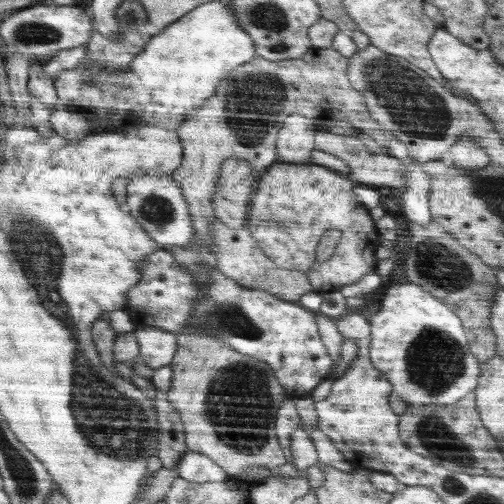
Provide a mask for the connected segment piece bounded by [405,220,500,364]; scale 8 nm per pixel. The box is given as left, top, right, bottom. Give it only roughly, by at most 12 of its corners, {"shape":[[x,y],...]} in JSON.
{"shape":[[433,220],[412,224],[406,280],[461,318],[480,364],[495,269]]}

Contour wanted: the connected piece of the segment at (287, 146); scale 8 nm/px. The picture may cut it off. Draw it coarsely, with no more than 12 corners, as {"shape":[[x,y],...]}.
{"shape":[[289,114],[277,147],[282,163],[310,163],[313,119]]}

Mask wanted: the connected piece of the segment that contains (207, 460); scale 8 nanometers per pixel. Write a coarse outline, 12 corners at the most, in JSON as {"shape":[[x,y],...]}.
{"shape":[[189,450],[178,463],[190,482],[230,481],[215,460]]}

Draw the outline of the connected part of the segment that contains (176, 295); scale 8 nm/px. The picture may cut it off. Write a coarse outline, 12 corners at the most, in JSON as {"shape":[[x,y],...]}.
{"shape":[[174,249],[141,262],[137,329],[204,330],[295,400],[334,360],[316,312],[216,265],[203,294]]}

